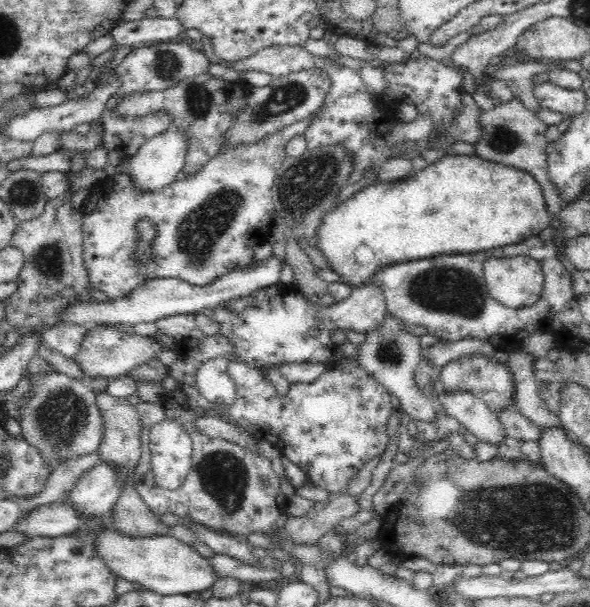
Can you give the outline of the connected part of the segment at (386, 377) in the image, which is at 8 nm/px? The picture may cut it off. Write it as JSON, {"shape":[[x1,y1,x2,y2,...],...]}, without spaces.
{"shape":[[388,311,383,315,383,320,374,325,371,331,365,331,365,339,356,345,355,358,357,366,365,369,373,376,395,400,398,411,403,411,412,419,427,423,433,422,436,417,434,404,429,397,428,390,419,389,415,381,415,370,422,359,422,347,418,335,413,335,408,324,391,315]]}

